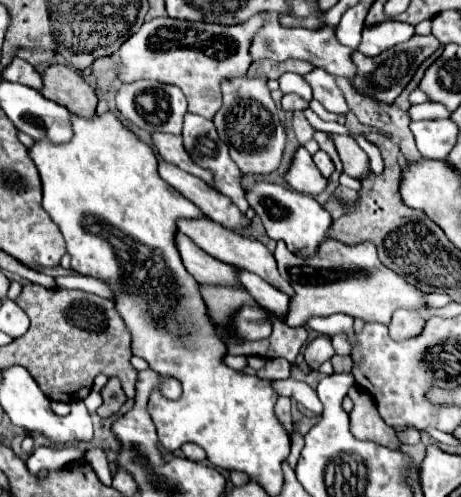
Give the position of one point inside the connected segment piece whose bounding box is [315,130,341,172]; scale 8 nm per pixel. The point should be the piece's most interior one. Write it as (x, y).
(323, 138)

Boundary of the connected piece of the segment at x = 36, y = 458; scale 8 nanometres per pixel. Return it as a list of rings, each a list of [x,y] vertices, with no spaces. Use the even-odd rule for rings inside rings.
[[[63,446],[63,448],[37,448],[27,458],[27,468],[31,474],[39,472],[55,472],[57,468],[63,468],[67,462],[85,456],[75,446]]]

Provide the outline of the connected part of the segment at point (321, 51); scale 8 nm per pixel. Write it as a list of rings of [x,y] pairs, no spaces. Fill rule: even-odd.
[[[267,14],[265,26],[255,34],[253,44],[251,44],[251,56],[253,60],[261,58],[271,58],[275,62],[287,60],[287,58],[299,58],[305,60],[317,68],[323,68],[325,72],[333,76],[345,76],[353,78],[355,76],[355,66],[351,62],[351,48],[345,48],[337,42],[335,32],[331,26],[323,26],[321,30],[307,30],[307,28],[285,28],[279,24],[279,14]]]

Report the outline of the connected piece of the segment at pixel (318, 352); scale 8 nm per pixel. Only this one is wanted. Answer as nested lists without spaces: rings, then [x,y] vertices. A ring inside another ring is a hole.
[[[317,336],[315,340],[309,342],[307,350],[305,350],[305,362],[309,364],[311,370],[319,370],[319,366],[327,360],[331,360],[331,356],[335,354],[333,346],[331,346],[331,336]]]

